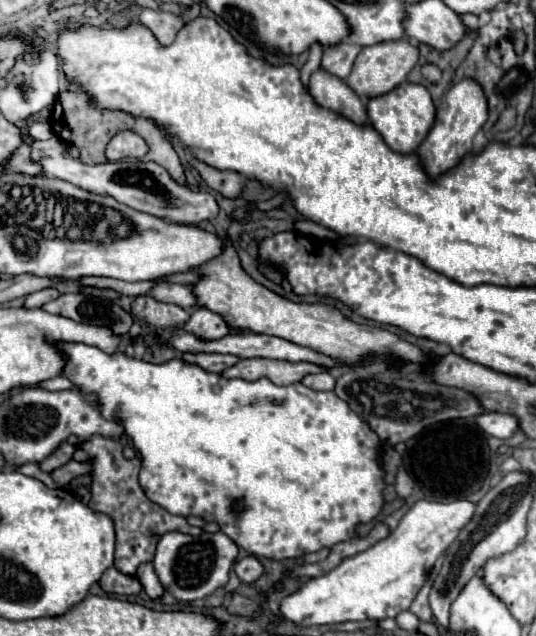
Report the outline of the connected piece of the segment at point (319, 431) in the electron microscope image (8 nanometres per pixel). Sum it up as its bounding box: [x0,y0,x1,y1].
[58,344,386,560]

